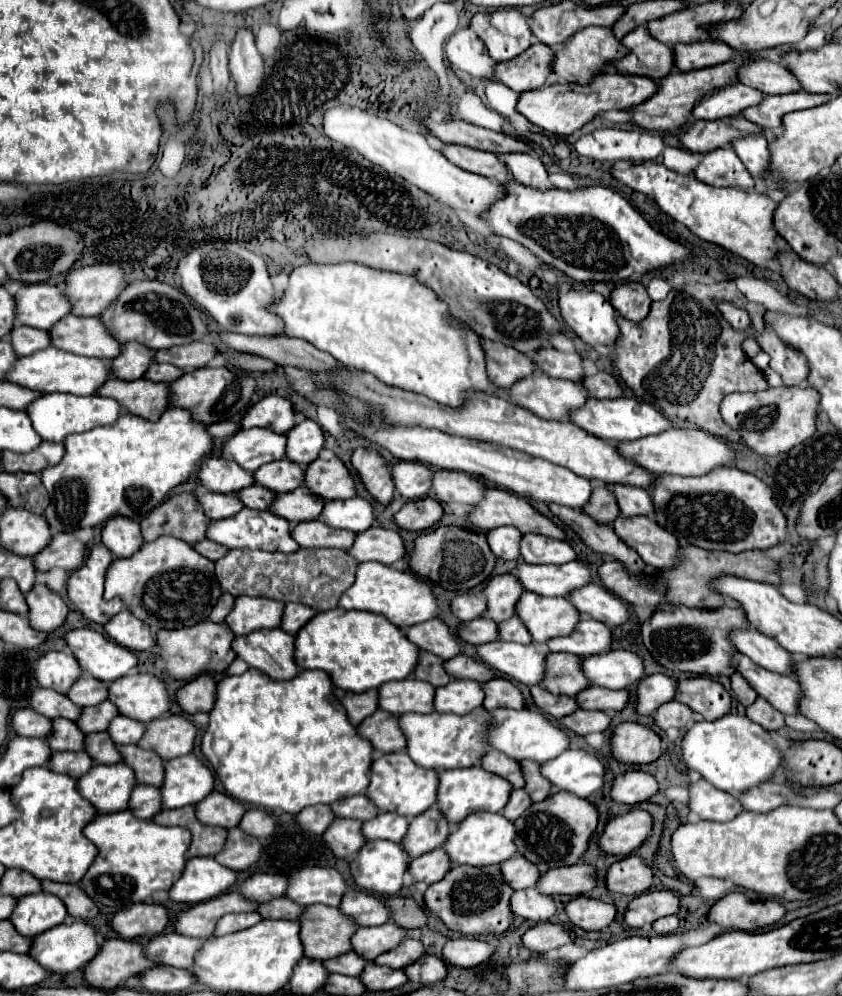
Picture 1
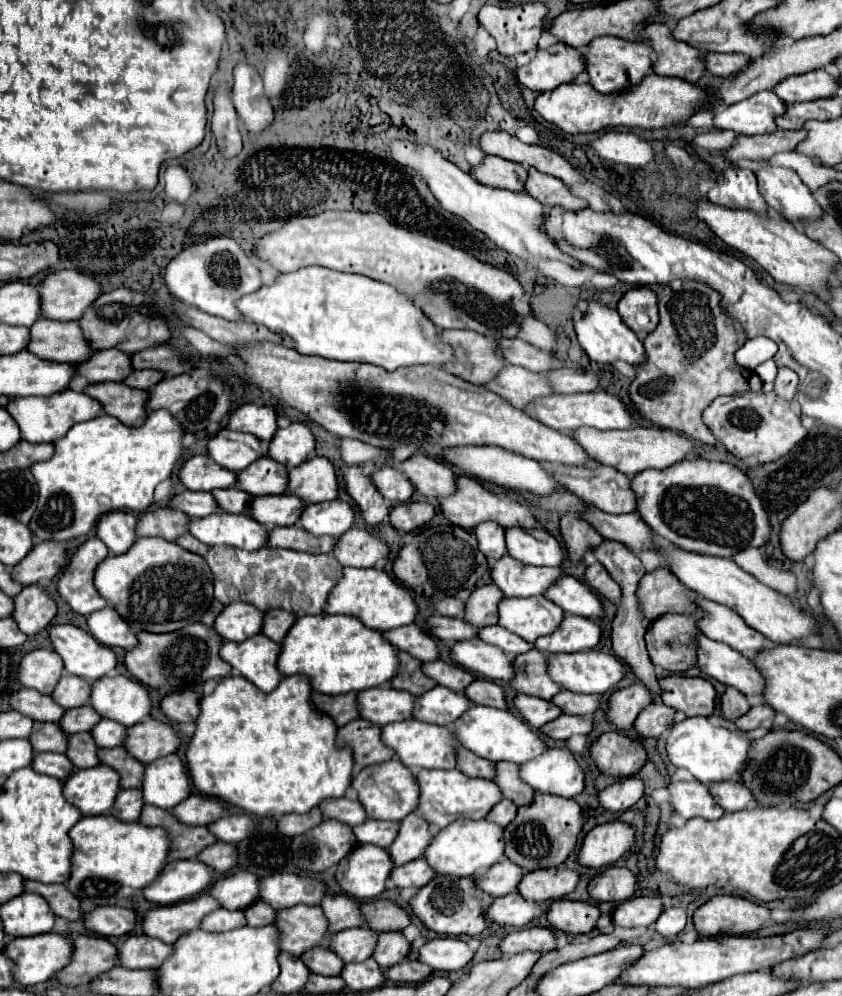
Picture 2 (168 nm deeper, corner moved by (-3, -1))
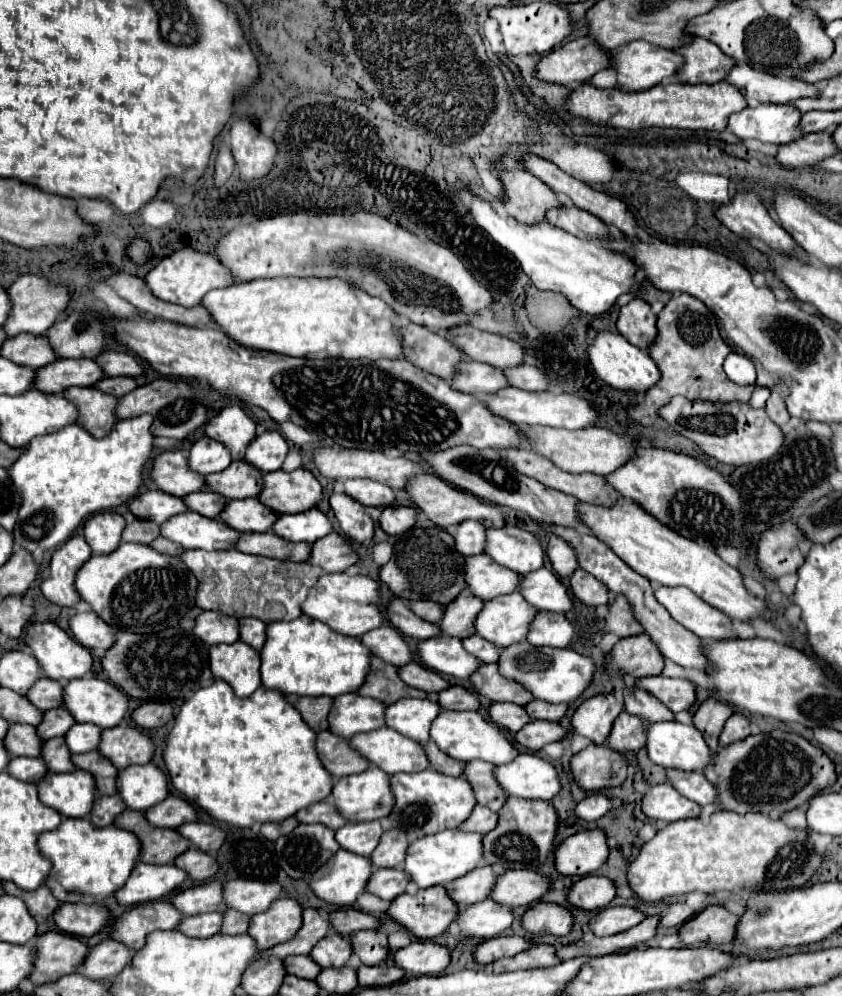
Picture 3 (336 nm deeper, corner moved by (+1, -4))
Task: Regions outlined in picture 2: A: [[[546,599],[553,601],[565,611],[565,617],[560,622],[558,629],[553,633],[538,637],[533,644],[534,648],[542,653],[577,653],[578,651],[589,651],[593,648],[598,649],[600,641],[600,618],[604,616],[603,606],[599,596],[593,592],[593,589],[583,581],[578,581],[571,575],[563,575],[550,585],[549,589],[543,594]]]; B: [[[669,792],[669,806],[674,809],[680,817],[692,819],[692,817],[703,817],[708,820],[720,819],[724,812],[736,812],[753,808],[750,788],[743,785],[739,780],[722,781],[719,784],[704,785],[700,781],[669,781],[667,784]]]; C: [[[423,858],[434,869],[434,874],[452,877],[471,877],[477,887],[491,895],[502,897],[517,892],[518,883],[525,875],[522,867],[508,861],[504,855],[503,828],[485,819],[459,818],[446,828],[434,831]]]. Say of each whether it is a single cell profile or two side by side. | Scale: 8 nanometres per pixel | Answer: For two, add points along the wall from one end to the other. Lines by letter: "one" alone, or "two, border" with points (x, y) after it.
A: two, border (565, 614), (577, 614), (597, 621)
B: two, border (708, 786), (710, 796), (725, 811)
C: two, border (504, 858), (488, 867), (472, 875)

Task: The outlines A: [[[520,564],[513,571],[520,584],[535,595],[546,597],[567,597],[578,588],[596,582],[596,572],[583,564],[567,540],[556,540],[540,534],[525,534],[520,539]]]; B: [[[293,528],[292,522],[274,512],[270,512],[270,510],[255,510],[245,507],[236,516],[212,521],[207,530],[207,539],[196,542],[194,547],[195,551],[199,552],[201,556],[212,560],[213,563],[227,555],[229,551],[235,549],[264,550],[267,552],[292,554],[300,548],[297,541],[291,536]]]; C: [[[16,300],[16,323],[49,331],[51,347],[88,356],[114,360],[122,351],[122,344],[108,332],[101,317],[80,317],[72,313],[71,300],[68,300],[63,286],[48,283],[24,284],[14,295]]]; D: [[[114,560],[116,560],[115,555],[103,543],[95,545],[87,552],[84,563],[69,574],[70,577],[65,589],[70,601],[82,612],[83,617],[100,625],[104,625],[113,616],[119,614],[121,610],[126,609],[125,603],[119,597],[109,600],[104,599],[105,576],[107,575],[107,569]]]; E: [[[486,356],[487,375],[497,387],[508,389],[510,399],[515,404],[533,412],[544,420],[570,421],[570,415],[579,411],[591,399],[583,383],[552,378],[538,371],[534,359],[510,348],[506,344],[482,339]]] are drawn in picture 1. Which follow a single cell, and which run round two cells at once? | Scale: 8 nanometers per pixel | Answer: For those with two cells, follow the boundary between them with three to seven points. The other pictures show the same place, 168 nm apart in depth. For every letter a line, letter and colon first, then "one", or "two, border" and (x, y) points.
A: two, border (578, 558), (559, 564), (533, 564), (521, 561)
B: two, border (207, 539), (210, 538), (229, 550)
C: two, border (71, 313), (63, 316), (49, 330)
D: one
E: two, border (537, 371), (526, 378), (520, 379), (508, 389)

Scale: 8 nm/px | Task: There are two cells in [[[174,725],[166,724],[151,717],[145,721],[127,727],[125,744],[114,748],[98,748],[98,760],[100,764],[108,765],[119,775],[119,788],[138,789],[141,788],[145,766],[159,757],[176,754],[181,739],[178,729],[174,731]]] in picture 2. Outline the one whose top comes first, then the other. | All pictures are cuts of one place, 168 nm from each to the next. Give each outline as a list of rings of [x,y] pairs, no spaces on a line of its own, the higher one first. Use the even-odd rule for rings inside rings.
[[[151,717],[145,721],[127,727],[125,744],[123,746],[131,757],[143,763],[144,766],[159,757],[176,754],[181,739],[178,729]]]
[[[124,746],[98,748],[98,760],[118,773],[121,790],[141,788],[145,766],[131,757]]]

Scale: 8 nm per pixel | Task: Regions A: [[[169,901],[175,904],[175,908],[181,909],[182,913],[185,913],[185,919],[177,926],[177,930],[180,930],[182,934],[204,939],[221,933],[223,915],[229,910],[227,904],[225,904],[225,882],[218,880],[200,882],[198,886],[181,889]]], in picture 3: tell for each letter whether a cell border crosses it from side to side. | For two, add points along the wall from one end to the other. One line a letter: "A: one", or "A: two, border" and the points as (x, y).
A: two, border (223, 914), (211, 911), (185, 916)

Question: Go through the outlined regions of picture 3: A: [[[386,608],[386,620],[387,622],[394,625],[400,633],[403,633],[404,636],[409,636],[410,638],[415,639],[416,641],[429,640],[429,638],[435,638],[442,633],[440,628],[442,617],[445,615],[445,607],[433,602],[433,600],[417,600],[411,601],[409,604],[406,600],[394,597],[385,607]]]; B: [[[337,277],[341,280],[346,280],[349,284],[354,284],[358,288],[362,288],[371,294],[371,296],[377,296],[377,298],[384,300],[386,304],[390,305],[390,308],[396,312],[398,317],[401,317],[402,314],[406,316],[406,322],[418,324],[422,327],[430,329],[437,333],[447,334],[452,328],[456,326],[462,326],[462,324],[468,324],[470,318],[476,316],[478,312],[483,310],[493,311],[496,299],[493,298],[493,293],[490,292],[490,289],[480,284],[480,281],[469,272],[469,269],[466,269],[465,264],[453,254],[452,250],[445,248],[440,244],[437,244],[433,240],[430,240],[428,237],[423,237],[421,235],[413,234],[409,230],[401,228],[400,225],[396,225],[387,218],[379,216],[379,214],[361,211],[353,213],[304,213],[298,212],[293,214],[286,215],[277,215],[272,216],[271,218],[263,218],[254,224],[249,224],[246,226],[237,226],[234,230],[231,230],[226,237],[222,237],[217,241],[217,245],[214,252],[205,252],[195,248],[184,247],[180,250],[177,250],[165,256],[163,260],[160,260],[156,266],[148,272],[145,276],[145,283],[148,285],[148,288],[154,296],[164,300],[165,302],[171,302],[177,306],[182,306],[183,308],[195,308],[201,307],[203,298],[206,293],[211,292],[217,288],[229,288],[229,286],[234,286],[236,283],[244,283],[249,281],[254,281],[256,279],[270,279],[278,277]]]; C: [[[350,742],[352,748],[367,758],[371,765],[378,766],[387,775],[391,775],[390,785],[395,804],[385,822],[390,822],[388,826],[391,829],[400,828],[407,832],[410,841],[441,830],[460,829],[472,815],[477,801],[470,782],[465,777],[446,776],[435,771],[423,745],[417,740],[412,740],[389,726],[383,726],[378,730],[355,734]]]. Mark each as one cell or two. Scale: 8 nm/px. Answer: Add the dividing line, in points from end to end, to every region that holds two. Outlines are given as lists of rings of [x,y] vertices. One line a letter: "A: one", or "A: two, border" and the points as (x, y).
A: two, border (409, 604), (408, 606), (419, 617), (438, 624)
B: two, border (213, 252), (232, 272), (237, 282)
C: two, border (431, 767), (421, 771), (398, 772), (391, 775)

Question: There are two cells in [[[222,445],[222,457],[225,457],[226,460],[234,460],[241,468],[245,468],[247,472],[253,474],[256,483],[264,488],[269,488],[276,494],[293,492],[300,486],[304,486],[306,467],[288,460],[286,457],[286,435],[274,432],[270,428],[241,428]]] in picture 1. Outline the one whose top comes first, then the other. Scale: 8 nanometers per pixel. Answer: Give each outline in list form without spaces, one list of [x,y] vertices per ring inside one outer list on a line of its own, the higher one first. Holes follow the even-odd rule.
[[[241,428],[222,445],[222,457],[234,460],[251,473],[263,464],[284,460],[287,456],[287,436],[270,428]]]
[[[286,457],[284,460],[275,460],[263,464],[257,471],[252,472],[256,483],[269,488],[276,494],[293,492],[304,486],[306,467]]]

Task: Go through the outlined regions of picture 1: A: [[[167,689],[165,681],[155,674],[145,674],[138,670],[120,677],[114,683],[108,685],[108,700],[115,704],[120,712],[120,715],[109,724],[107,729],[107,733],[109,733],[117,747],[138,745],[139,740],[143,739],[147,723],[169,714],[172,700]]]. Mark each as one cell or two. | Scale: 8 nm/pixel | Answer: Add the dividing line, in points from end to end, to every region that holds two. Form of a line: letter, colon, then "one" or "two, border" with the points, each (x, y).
A: two, border (120, 715), (137, 719), (145, 725)

